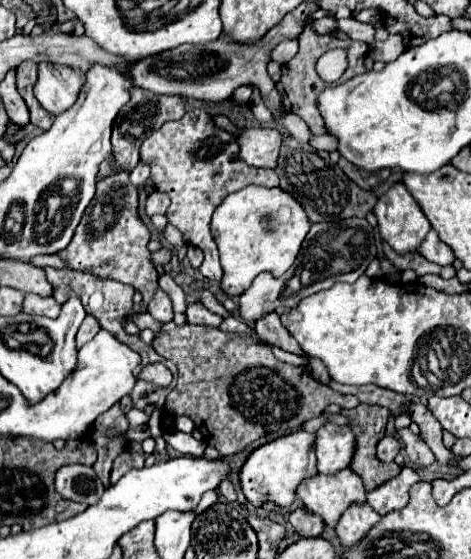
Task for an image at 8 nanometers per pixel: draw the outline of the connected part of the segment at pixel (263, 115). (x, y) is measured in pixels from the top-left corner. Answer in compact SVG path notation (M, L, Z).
M254 86L254 91L252 94L252 101L251 101L251 110L255 118L260 123L269 122L269 120L273 119L271 112L268 111L268 108L263 103L264 102L262 100L259 89L256 86Z

